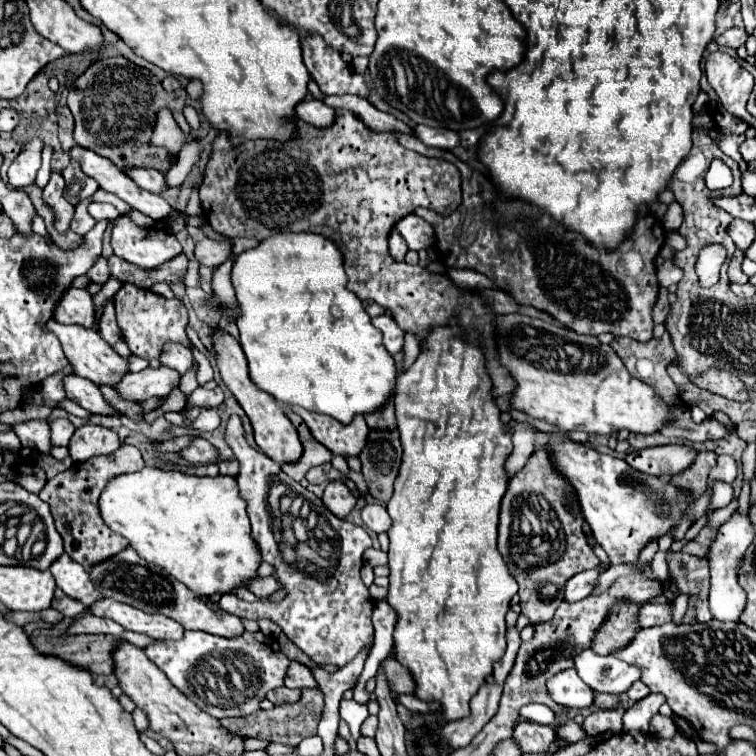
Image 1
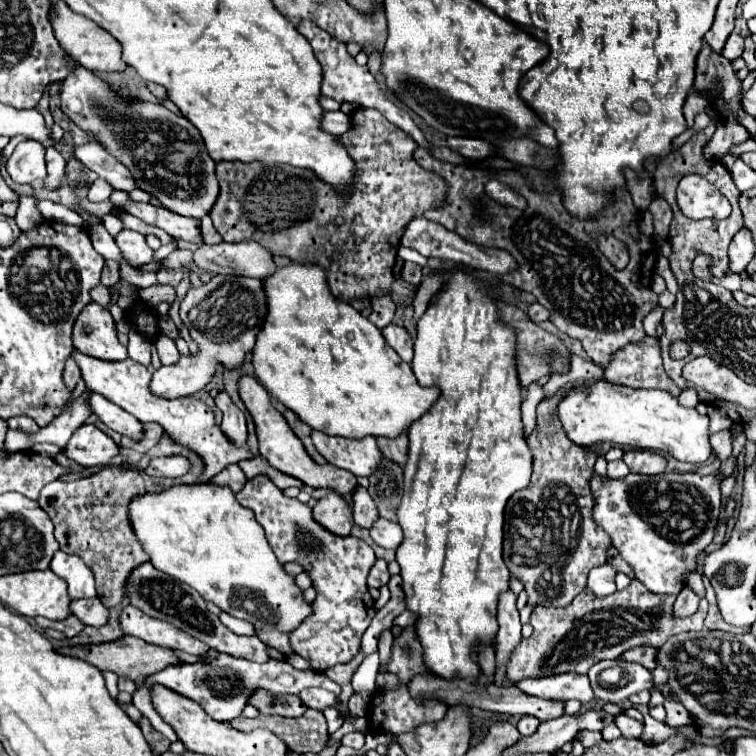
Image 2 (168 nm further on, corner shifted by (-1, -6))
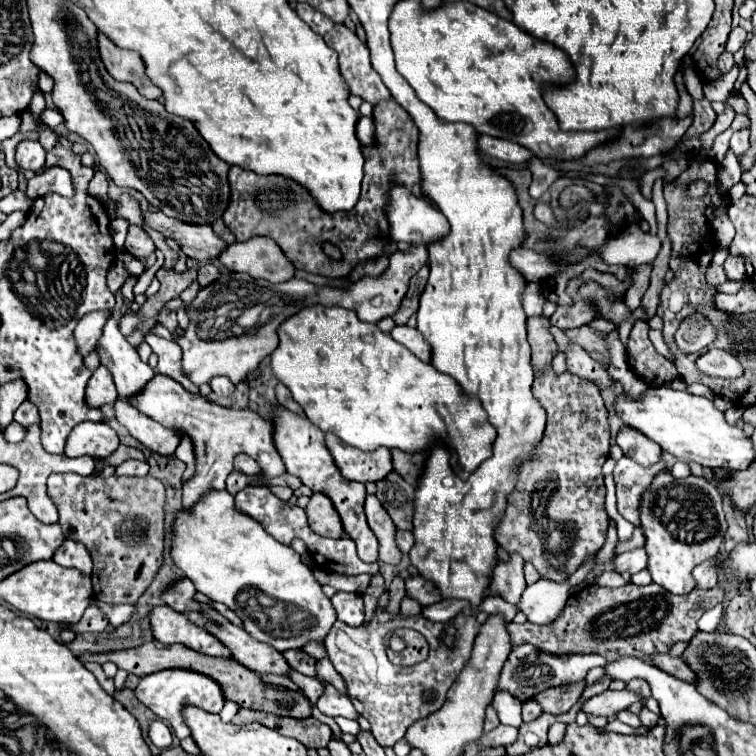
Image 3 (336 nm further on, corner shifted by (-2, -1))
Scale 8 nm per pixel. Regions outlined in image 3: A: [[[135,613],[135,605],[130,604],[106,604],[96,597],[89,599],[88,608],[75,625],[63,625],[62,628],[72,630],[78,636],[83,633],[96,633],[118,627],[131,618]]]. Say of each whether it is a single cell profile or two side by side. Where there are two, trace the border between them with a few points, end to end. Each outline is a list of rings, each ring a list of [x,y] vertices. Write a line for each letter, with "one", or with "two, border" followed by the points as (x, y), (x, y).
A: two, border (89, 605), (93, 603), (102, 612), (110, 627)

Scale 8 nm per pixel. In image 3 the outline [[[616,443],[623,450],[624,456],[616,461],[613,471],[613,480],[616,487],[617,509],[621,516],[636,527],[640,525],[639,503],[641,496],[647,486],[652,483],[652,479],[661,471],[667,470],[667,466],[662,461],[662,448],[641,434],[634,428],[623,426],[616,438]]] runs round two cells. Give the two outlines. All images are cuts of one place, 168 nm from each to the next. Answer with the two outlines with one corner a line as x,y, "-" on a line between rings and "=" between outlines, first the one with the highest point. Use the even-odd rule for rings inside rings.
623,426
616,438
616,443
622,448
624,456
640,466
649,467
658,463
663,453
656,442
629,426
=
626,456
616,461
613,480
616,487
617,509
621,516
636,527
640,525
639,503
641,496
652,479
667,466
660,459
658,463
645,467

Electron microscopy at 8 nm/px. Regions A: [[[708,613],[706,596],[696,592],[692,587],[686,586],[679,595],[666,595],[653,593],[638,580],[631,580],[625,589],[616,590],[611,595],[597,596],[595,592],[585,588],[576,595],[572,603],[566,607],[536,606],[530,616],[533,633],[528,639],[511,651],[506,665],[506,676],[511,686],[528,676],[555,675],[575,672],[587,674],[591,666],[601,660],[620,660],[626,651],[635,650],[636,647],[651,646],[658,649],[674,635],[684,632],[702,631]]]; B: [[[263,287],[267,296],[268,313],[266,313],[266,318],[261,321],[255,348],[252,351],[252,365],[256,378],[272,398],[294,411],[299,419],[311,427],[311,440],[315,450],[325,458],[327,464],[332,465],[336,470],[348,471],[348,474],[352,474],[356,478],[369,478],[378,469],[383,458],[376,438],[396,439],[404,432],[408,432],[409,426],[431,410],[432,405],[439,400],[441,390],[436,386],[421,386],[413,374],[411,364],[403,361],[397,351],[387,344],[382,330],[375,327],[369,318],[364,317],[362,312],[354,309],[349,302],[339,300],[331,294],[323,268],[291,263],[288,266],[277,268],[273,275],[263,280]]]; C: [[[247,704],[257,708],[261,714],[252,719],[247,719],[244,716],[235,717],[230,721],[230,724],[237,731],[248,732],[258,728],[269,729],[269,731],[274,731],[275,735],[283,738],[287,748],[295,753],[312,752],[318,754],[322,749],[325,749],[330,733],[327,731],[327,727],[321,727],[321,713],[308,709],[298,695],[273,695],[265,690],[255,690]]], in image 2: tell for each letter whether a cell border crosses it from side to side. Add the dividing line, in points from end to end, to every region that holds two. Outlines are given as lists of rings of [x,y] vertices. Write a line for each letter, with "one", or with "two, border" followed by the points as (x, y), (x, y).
A: two, border (701, 595), (696, 611), (684, 617), (673, 613), (672, 606), (676, 596)
B: two, border (312, 430), (319, 430), (324, 434), (345, 438), (360, 439), (368, 436), (375, 438)
C: two, border (307, 709), (298, 717), (261, 714)

